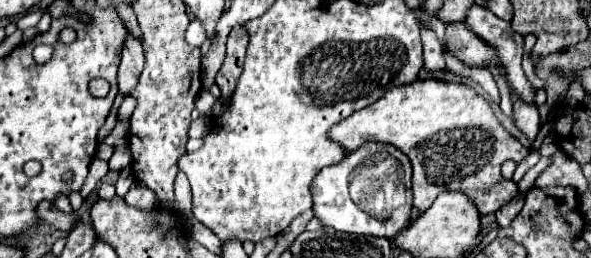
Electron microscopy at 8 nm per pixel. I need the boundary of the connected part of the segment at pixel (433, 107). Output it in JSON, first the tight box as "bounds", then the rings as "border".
{"bounds":[327,79,529,215],"border":[[[421,79],[417,83],[397,85],[395,89],[387,91],[383,97],[379,97],[369,107],[355,111],[341,123],[329,129],[327,139],[335,141],[343,147],[345,153],[355,151],[365,141],[381,141],[391,143],[399,151],[403,151],[411,165],[413,165],[413,205],[423,213],[431,207],[431,203],[437,199],[443,191],[461,191],[467,195],[467,199],[477,207],[481,215],[495,213],[501,205],[511,201],[517,195],[517,185],[509,179],[501,177],[501,163],[507,159],[513,159],[519,163],[529,149],[523,147],[511,133],[507,133],[501,123],[497,121],[493,109],[489,103],[475,93],[465,83],[453,83],[453,81],[439,81],[439,79]]]}

